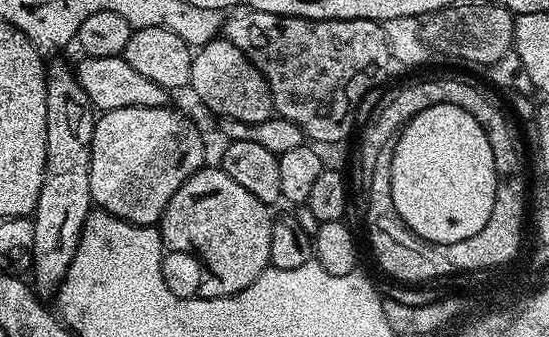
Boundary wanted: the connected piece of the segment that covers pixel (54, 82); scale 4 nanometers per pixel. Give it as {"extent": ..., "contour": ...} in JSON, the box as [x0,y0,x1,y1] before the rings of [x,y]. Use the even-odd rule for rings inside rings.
{"extent":[30,57,95,297],"contour":[[[54,57],[45,68],[45,87],[47,88],[47,156],[45,157],[45,171],[43,184],[39,188],[37,207],[33,209],[32,220],[34,243],[32,244],[33,265],[30,273],[35,292],[40,297],[52,295],[61,284],[62,279],[68,277],[68,270],[74,260],[74,254],[81,239],[82,228],[89,218],[93,197],[91,196],[91,140],[93,139],[93,124],[95,121],[95,107],[93,102],[83,92],[83,84],[79,84],[76,69],[61,59]]]}

